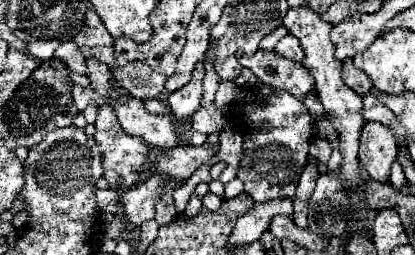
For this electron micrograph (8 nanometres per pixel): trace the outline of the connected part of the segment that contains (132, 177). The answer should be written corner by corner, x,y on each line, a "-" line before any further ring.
109,104
99,108
99,116
95,122
95,136
93,136
103,152
103,176
107,178
109,186
117,192
125,192
129,188
135,188
141,180
145,180
145,174
151,166
149,160
149,146
143,142
141,136
131,136
123,132
121,124
117,122
117,116

